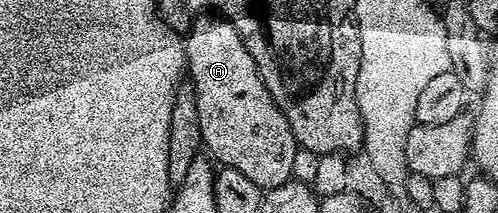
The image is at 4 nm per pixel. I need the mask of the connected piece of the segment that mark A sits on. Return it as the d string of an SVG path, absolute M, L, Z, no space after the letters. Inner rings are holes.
M202 16L191 25L184 41L205 153L219 167L236 168L264 192L291 181L292 160L300 147L234 25L221 16Z

